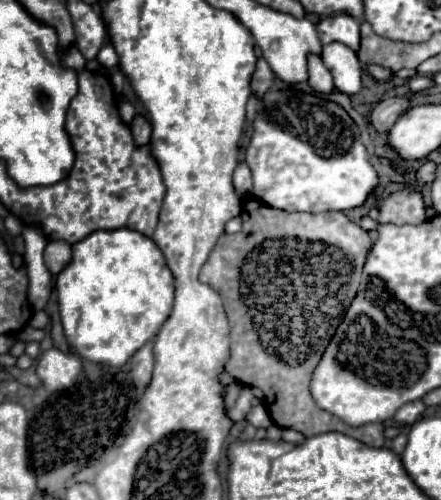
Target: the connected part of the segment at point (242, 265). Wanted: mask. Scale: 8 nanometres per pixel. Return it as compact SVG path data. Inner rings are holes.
M247 198L243 202L245 202L243 230L239 234L223 234L199 274L201 282L209 284L221 294L223 306L231 324L231 334L233 334L231 358L225 364L225 370L229 370L229 374L237 382L245 386L257 386L263 390L267 398L267 408L271 410L271 416L277 422L277 426L295 428L303 432L307 438L323 432L341 432L365 442L367 446L381 448L385 442L385 432L383 432L385 426L381 422L353 428L343 420L339 420L337 416L333 416L331 412L321 410L315 404L309 390L311 376L317 364L321 362L321 356L329 346L337 326L341 324L351 300L359 290L361 270L371 250L369 234L361 226L351 222L343 212L319 212L319 214L287 212L287 210L261 204L255 198ZM253 318L259 318L259 332L255 328ZM259 334L265 336L265 346L267 346L265 350ZM273 350L281 350L281 364L279 364L279 356Z

